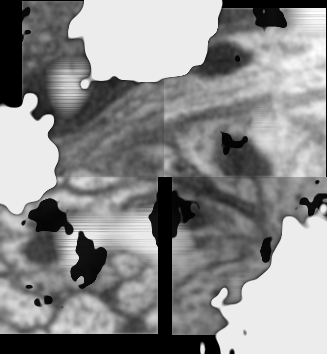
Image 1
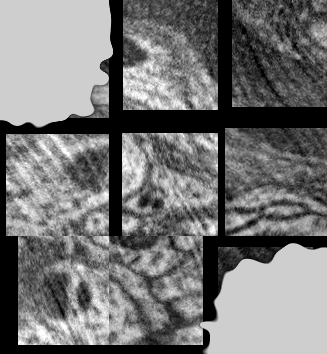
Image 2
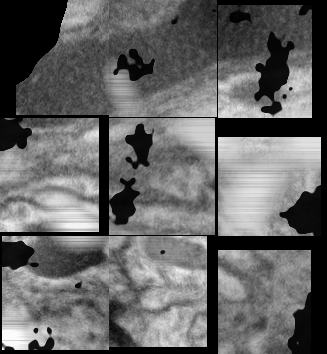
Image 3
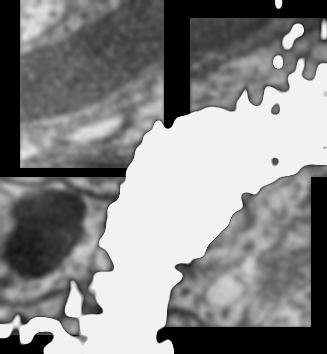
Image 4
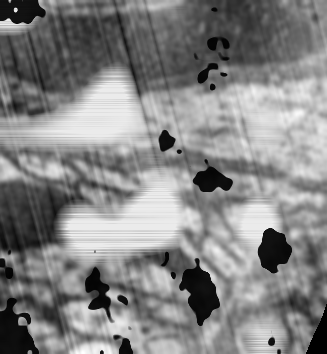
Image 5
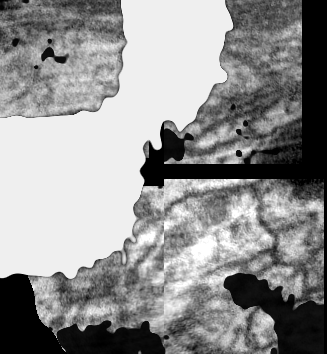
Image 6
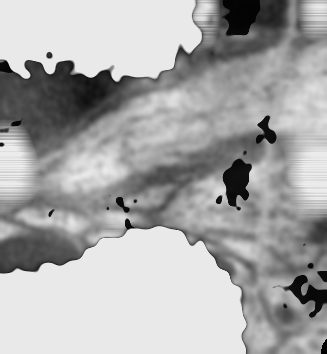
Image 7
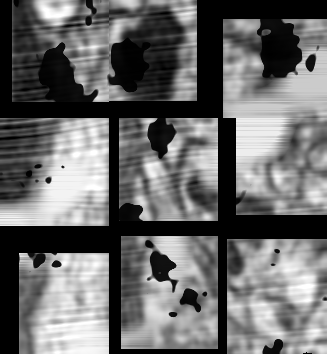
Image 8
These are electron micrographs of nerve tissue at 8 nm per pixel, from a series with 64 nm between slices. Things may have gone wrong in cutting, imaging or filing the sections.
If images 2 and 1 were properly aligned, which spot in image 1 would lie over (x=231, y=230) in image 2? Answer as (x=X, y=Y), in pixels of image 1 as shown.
(x=93, y=190)

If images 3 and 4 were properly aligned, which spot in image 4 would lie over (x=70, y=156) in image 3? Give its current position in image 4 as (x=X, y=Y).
(x=75, y=146)

